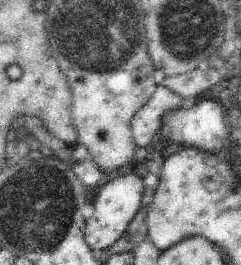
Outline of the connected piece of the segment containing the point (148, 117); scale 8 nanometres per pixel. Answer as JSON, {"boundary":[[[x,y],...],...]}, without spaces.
{"boundary":[[[162,84],[156,86],[154,95],[138,110],[131,123],[133,140],[138,149],[148,147],[159,134],[165,113],[173,112],[186,104],[187,101],[177,93]]]}

